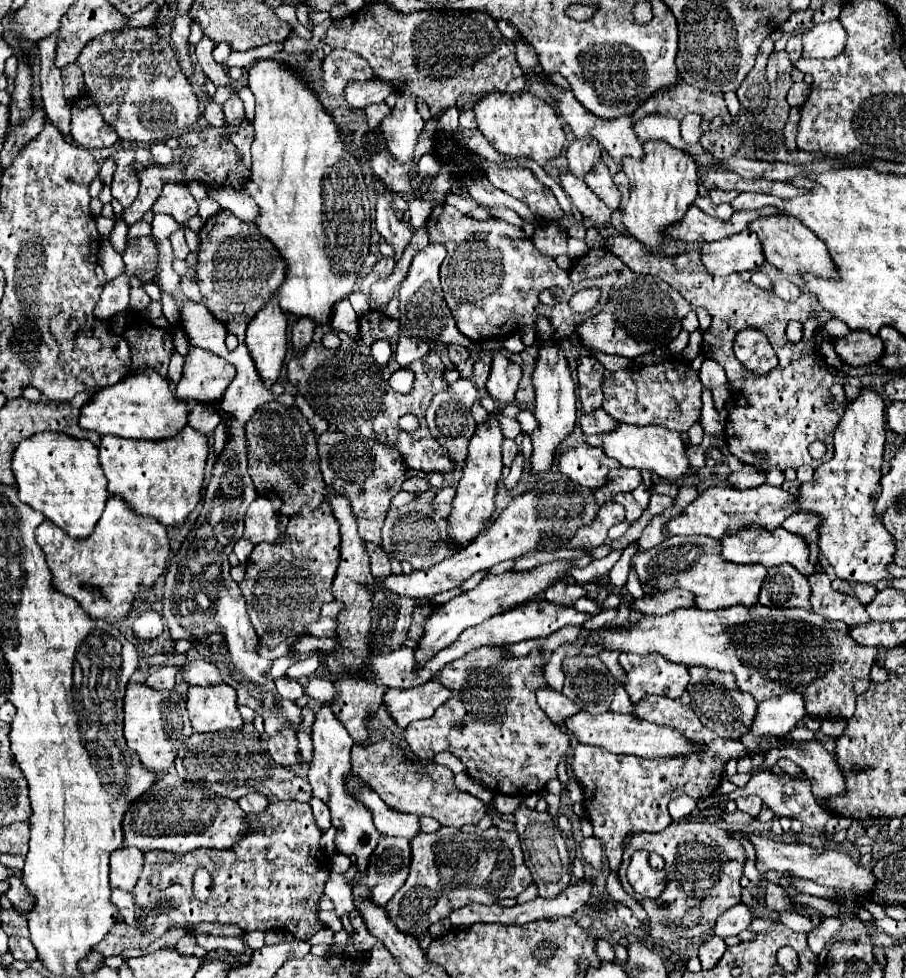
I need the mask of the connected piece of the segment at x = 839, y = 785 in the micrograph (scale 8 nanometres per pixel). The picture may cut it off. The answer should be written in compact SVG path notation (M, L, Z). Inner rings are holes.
M794 741L786 749L771 749L756 773L770 769L774 774L781 775L783 770L776 764L780 758L787 758L802 767L812 783L812 795L816 799L828 801L846 793L844 775L840 767L836 767L834 755L828 755L820 741Z

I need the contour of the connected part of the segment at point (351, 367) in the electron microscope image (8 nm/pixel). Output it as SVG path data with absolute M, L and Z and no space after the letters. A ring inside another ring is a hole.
M370 311L360 319L360 335L358 339L348 339L348 335L340 333L340 347L326 349L314 343L300 357L292 357L288 363L288 381L300 389L302 397L310 403L310 407L324 417L334 431L342 431L348 435L366 435L380 439L380 443L396 445L402 449L400 453L406 457L410 469L424 471L424 473L454 473L454 463L448 457L446 447L442 447L428 431L424 413L432 401L432 397L446 389L446 380L443 377L445 366L435 351L430 351L422 359L416 360L407 366L415 374L414 389L410 393L398 393L388 385L390 375L400 369L394 359L384 367L378 365L370 355L370 345L378 339L388 341L392 347L400 335L400 323L390 319L380 311ZM406 413L414 413L420 421L420 429L414 433L406 433L398 427L398 419Z

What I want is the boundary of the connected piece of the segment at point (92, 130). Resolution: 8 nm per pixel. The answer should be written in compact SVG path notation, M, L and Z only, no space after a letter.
M80 97L72 105L72 139L86 149L104 149L112 147L120 137L104 121L96 101Z

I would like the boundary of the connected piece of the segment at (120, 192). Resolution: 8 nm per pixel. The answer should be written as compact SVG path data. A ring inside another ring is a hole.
M120 149L110 155L116 163L114 181L112 181L112 197L118 199L122 205L130 205L138 195L138 175L134 169L134 151Z

